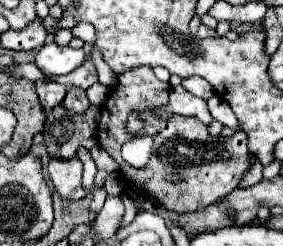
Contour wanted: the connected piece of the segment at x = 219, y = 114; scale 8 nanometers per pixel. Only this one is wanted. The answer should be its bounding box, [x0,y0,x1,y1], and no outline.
[208,96,242,132]

